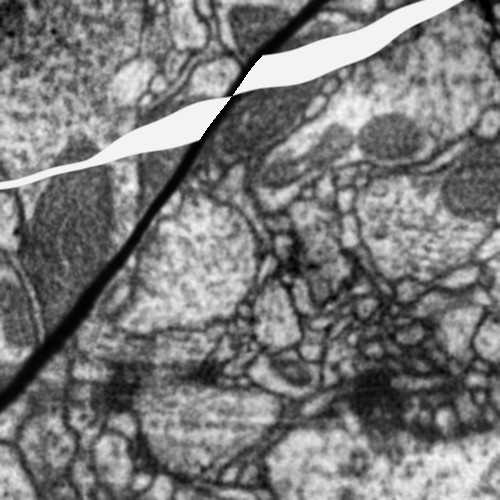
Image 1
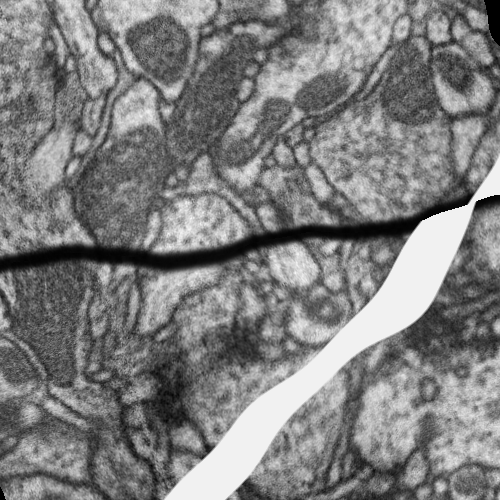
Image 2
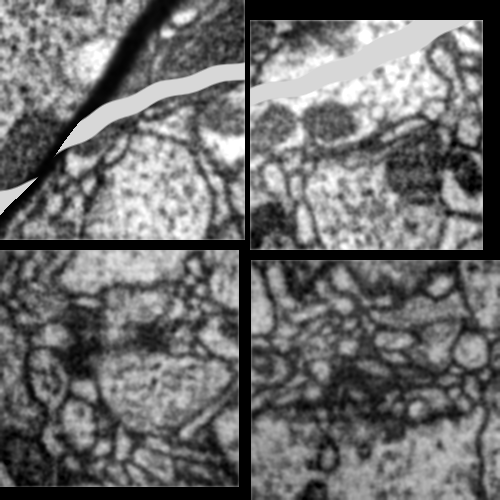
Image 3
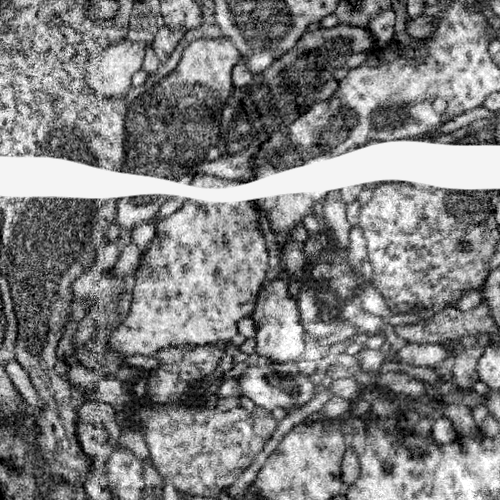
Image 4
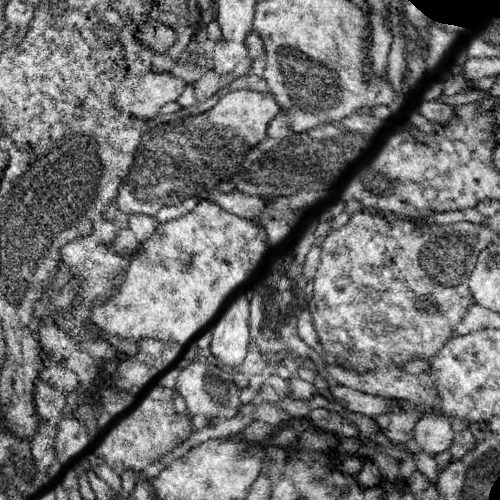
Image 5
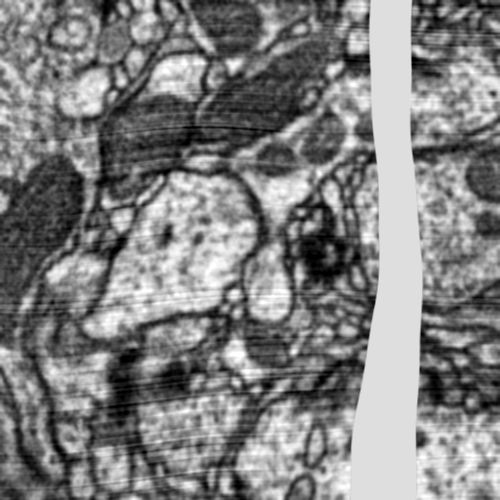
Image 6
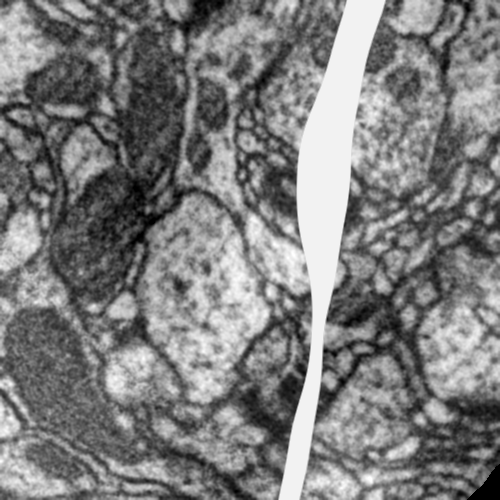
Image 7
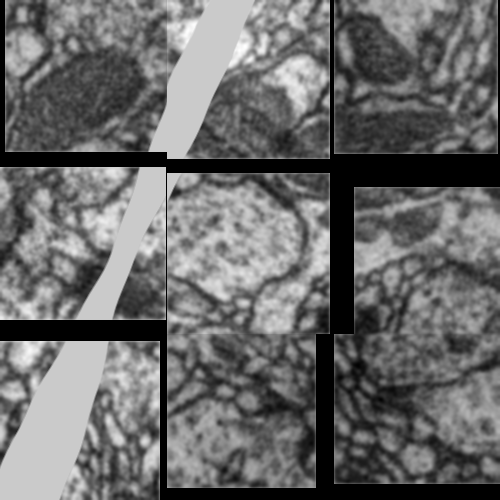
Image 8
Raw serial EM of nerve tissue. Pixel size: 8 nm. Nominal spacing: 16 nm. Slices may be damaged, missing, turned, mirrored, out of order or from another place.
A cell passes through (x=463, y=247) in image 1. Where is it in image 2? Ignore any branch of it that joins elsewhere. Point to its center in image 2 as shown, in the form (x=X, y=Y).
(x=385, y=150)

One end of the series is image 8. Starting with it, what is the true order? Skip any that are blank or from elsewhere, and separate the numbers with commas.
8, 7, 6, 5, 4, 3, 2, 1

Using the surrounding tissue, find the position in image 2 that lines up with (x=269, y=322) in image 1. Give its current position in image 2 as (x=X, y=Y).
(x=281, y=260)

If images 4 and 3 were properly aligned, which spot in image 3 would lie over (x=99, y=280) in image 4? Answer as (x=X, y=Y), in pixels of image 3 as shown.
(x=47, y=224)

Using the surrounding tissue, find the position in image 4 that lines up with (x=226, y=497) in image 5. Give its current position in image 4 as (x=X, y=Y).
(x=324, y=473)

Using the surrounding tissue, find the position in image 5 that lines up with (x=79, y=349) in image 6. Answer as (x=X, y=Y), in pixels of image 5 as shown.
(x=84, y=332)

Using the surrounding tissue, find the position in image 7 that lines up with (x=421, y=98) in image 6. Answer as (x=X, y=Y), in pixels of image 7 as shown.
(x=233, y=29)

